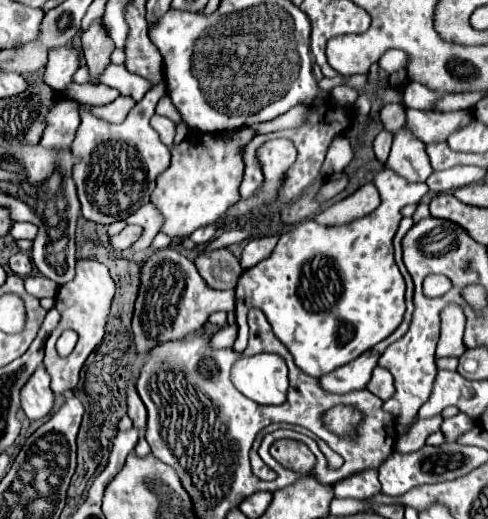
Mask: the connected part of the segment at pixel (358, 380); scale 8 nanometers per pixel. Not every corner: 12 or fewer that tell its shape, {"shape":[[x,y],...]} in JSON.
{"shape":[[412,286],[404,322],[356,360],[324,374],[320,386],[334,394],[364,390],[388,344],[412,322]]}

